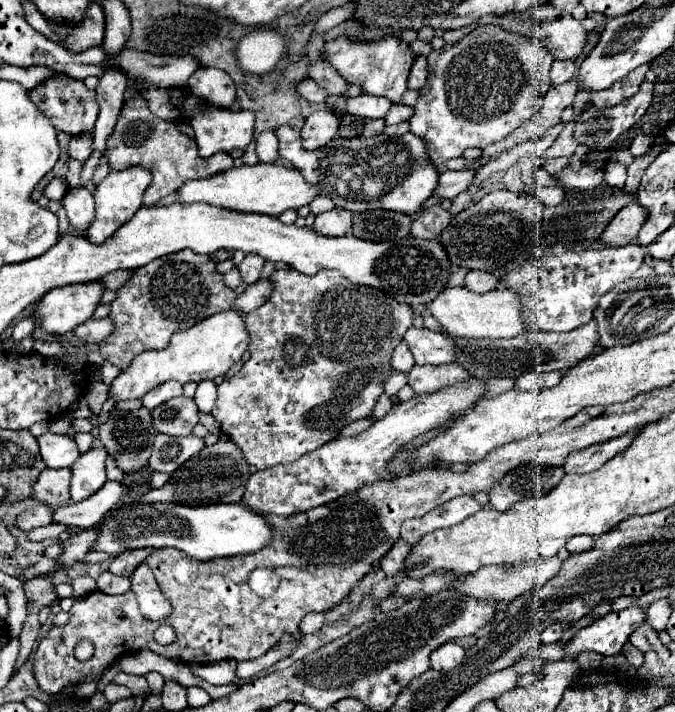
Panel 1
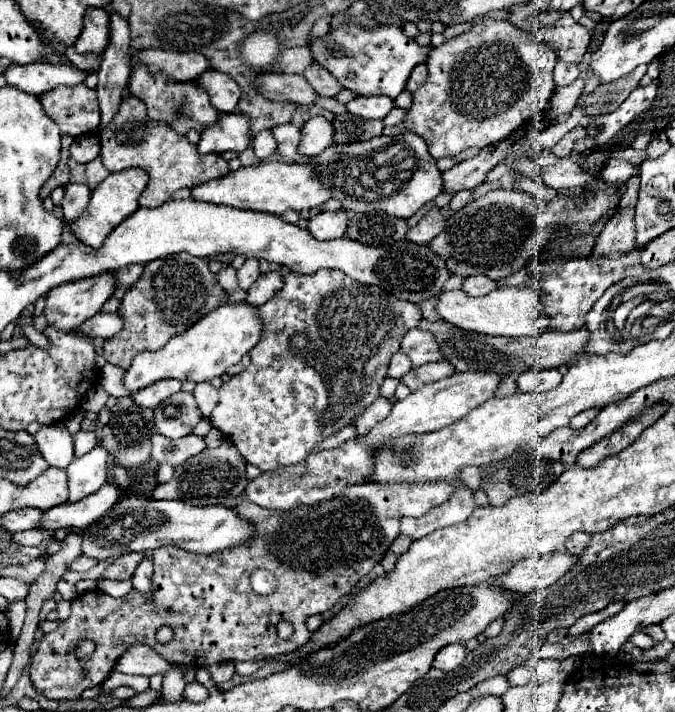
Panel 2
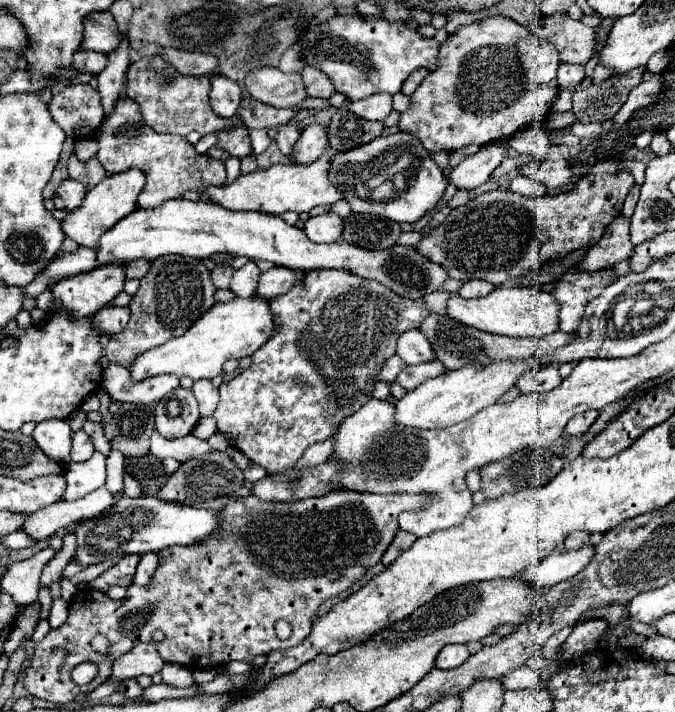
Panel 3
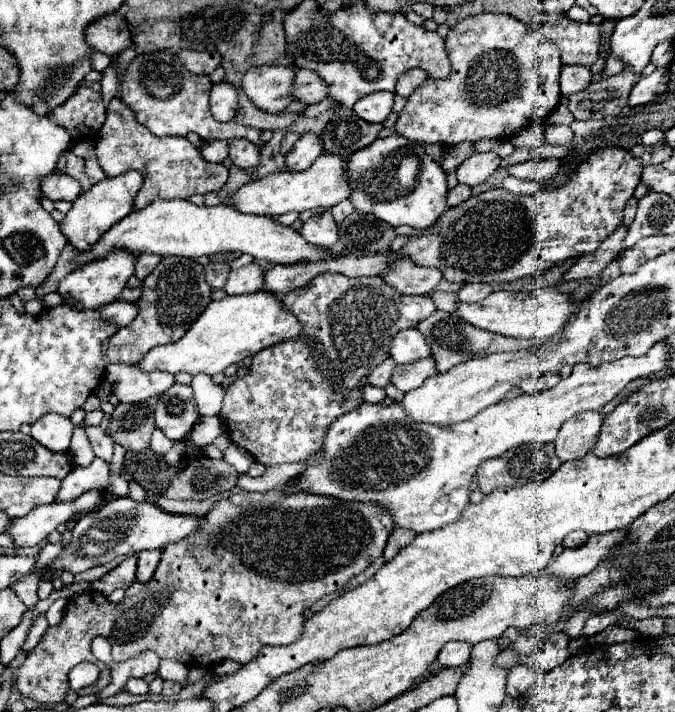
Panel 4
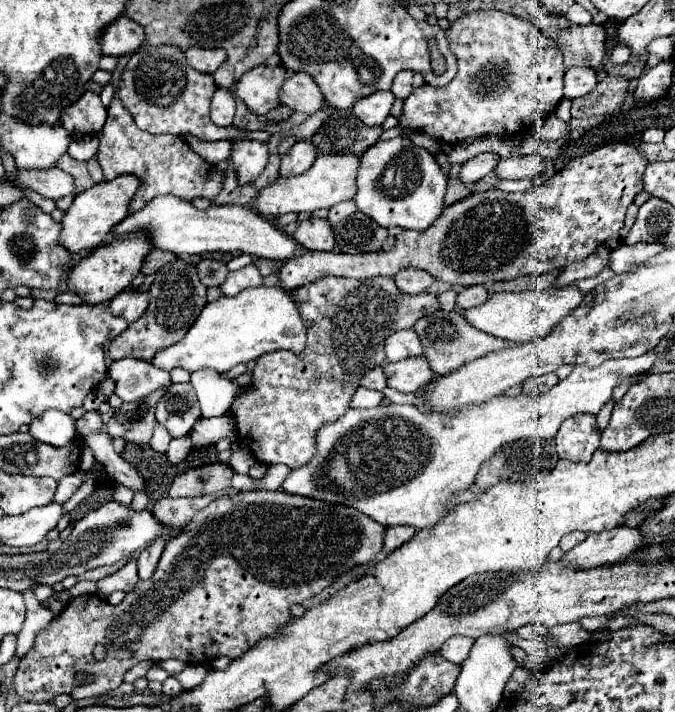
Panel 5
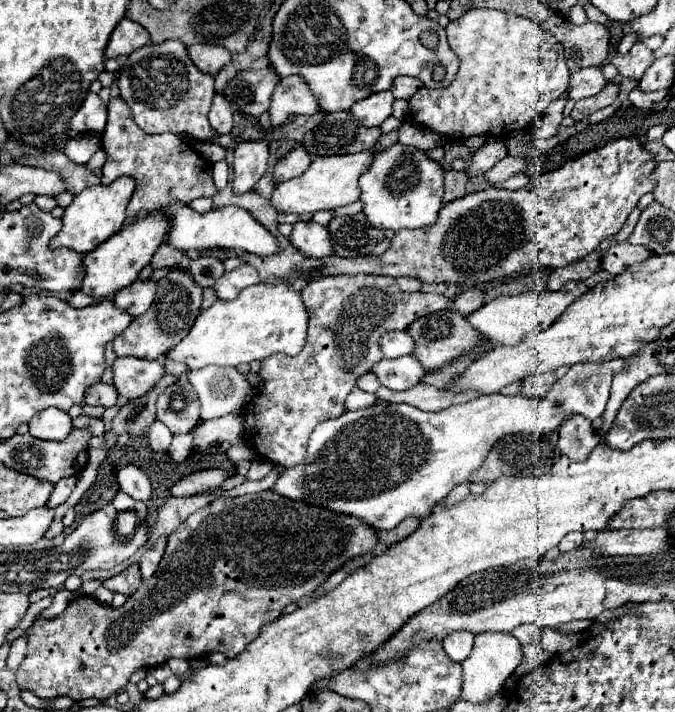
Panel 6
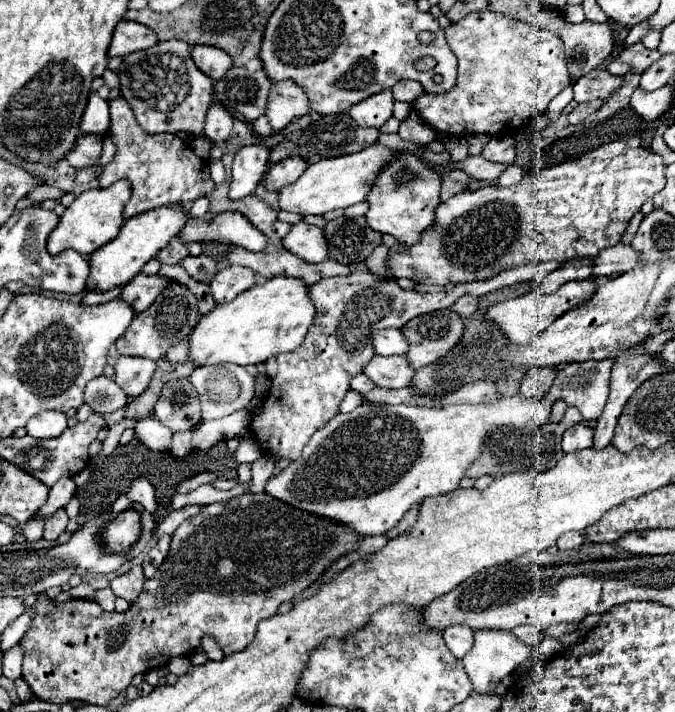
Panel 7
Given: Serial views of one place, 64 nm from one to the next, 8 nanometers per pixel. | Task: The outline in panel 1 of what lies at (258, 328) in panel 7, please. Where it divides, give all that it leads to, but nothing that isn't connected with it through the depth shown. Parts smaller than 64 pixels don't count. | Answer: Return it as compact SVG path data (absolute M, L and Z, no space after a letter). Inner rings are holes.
M232 308L218 312L216 316L208 316L208 320L202 320L200 324L174 334L170 344L164 350L138 354L132 360L130 368L126 368L112 382L110 398L114 398L116 402L130 400L130 398L142 398L148 390L156 388L158 384L166 380L178 380L182 384L212 380L216 376L226 374L236 362L240 362L242 354L248 350L248 344L250 344L250 336L246 330L244 314Z

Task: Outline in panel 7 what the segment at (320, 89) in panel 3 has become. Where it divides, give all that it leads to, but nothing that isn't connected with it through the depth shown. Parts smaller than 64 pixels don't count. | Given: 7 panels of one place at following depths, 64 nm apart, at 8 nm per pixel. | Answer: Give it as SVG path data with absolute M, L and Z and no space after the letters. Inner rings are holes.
M282 80L272 84L268 104L266 104L266 118L276 132L280 132L292 120L308 112L310 112L308 96L296 82Z

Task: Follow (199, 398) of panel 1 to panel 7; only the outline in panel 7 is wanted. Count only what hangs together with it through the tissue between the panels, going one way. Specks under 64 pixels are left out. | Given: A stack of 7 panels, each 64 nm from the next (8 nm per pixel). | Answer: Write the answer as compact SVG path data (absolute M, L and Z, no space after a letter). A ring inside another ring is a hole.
M214 364L214 366L198 366L190 382L194 384L196 392L200 394L202 404L202 420L214 420L224 418L236 410L242 410L248 406L248 402L256 396L254 392L254 376L250 376L242 366L236 364Z

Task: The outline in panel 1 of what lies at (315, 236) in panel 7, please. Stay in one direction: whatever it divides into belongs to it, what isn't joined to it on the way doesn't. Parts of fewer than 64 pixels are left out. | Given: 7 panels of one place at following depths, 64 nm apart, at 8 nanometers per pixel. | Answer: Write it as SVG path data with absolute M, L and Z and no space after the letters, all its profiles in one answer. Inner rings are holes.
M334 208L330 212L318 214L314 220L312 230L320 236L348 236L352 230L352 212L342 210L342 208Z

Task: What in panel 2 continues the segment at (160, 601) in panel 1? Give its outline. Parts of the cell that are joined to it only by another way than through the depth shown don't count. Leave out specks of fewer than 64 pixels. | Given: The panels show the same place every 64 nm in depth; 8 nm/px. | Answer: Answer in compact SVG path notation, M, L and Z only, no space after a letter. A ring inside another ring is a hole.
M148 554L148 556L138 564L138 568L136 568L134 576L132 576L134 588L136 588L138 592L142 592L144 596L150 596L150 588L152 588L152 572L154 572L152 566L154 566L154 564L152 564L152 556Z

